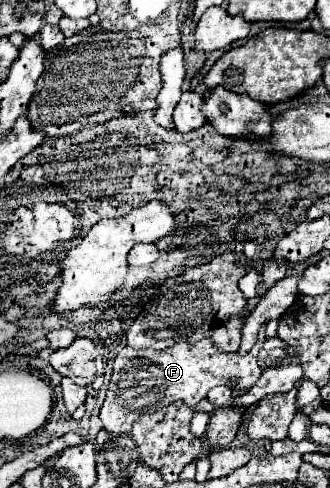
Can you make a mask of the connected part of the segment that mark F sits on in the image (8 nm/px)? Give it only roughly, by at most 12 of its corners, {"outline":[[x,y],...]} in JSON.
{"outline":[[208,339],[164,351],[124,347],[100,409],[104,429],[132,423],[176,399],[194,407],[236,379],[260,377],[264,339],[248,355]]}

